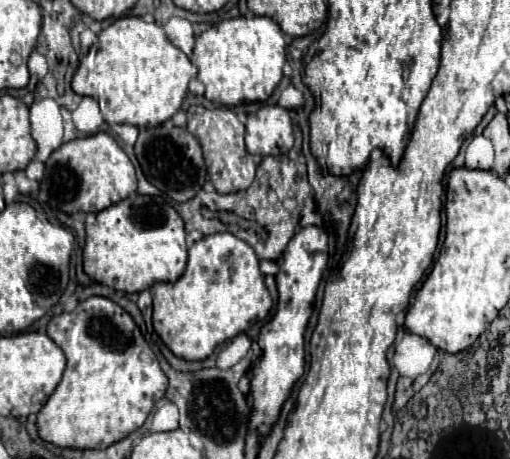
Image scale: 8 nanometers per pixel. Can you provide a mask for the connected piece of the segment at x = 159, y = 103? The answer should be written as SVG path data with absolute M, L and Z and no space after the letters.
M123 16L99 34L99 42L81 60L71 88L79 96L95 98L107 124L159 126L181 108L189 80L195 76L197 68L169 42L161 26Z

